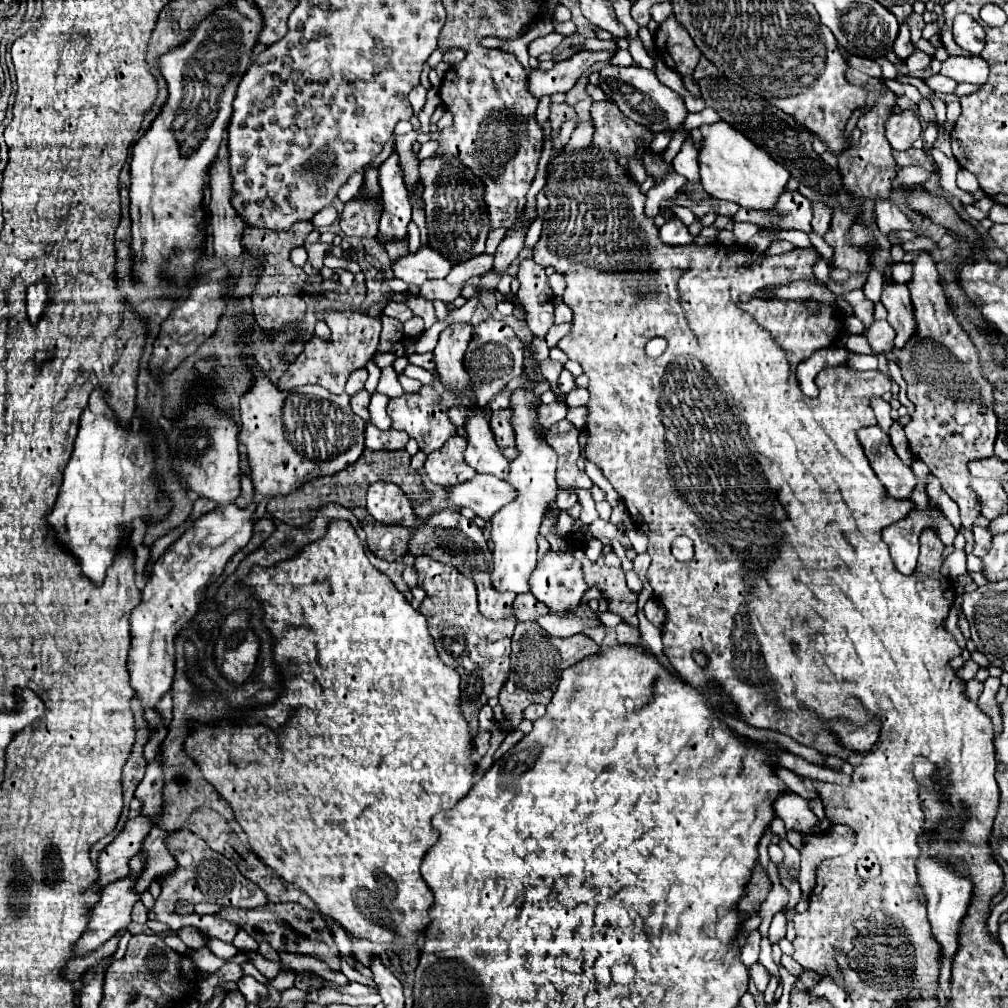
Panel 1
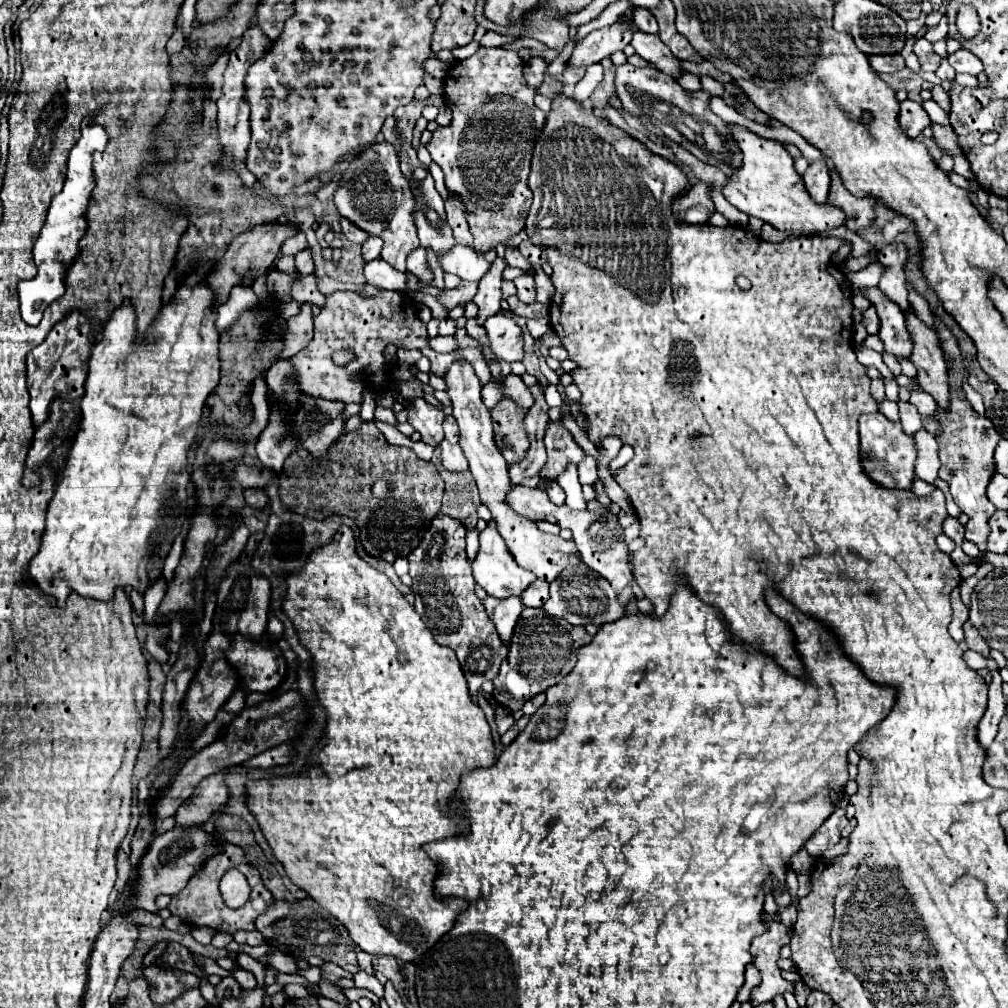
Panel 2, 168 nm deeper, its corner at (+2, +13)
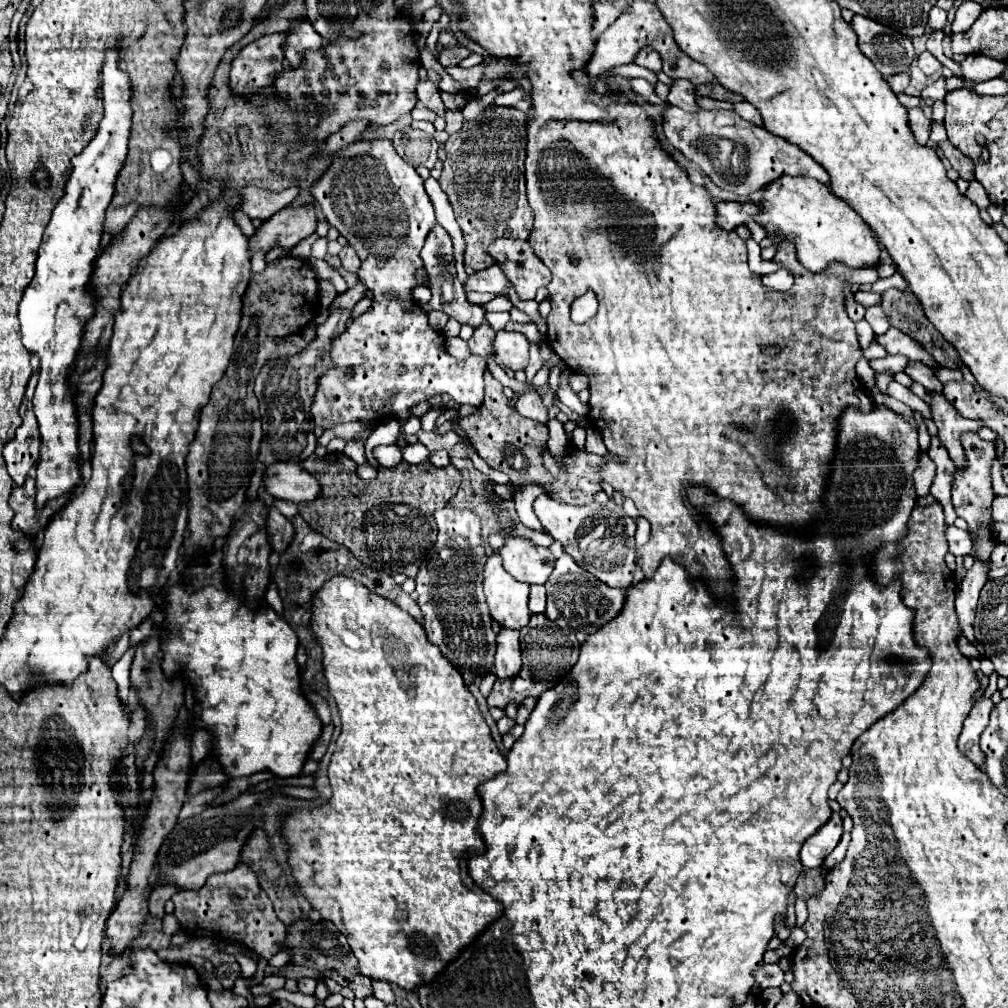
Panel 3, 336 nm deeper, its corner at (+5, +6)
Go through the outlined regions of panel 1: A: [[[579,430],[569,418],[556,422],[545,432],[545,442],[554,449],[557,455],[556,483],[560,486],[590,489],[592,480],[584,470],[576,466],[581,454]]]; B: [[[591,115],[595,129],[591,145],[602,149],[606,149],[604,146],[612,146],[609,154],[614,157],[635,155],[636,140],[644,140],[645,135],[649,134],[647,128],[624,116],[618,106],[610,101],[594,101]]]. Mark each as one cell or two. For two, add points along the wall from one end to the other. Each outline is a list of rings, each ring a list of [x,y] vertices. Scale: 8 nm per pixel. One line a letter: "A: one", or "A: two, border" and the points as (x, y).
A: one
B: one

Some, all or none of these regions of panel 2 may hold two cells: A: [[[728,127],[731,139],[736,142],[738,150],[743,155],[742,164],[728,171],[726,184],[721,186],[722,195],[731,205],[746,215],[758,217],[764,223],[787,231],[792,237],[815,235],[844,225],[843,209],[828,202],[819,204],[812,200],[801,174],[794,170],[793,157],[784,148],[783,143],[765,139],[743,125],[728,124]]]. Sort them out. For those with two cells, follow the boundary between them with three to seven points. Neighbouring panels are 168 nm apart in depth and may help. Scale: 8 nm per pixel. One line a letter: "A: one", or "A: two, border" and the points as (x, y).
A: one

